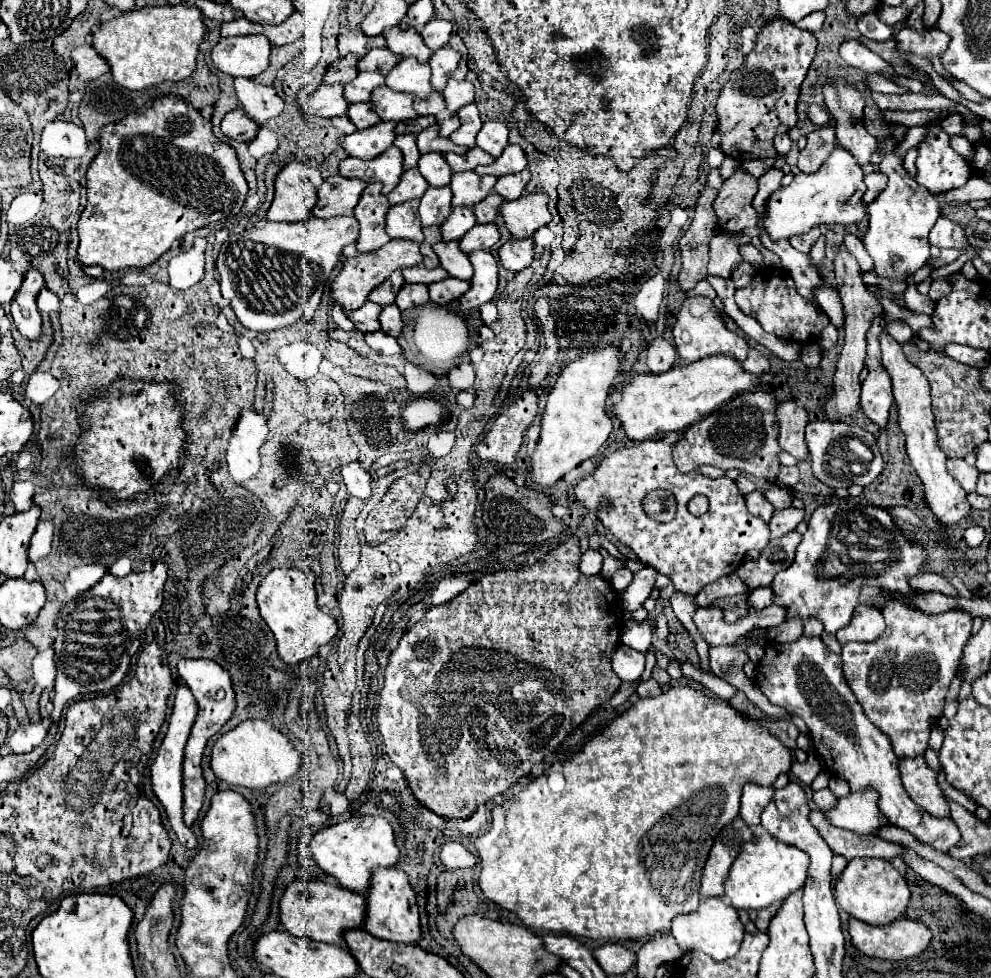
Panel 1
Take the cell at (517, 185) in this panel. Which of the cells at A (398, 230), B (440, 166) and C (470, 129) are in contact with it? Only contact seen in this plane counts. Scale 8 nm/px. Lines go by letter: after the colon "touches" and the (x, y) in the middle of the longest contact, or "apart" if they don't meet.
A: apart
B: apart
C: apart

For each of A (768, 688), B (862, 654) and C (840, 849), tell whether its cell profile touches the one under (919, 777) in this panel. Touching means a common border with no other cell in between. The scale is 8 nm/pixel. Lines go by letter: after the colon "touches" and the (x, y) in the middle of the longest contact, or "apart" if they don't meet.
A: touches (911, 798)
B: touches (911, 755)
C: apart

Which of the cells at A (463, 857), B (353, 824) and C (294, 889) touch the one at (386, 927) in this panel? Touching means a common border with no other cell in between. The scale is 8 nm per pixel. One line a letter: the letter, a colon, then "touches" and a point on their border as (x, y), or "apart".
A: apart
B: touches (374, 869)
C: touches (366, 910)

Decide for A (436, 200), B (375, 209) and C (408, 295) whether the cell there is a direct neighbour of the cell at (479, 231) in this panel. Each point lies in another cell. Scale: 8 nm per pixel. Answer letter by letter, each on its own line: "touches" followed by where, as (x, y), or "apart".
A: apart
B: apart
C: apart

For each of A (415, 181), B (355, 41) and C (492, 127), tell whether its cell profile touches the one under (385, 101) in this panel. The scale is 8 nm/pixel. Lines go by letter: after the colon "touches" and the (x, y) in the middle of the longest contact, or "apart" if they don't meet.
A: apart
B: apart
C: apart

